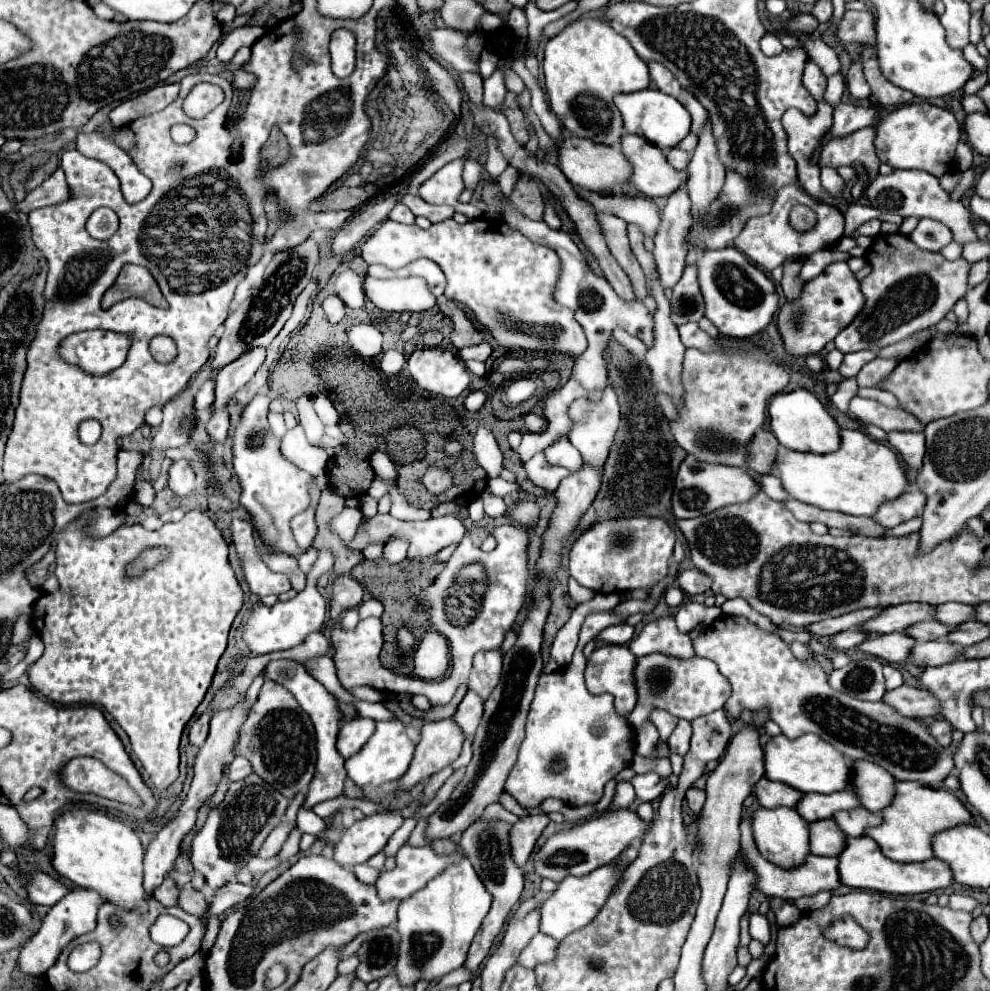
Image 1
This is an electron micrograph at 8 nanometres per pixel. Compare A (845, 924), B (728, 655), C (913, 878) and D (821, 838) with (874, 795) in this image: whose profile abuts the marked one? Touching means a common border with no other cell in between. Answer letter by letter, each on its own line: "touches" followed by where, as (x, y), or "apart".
A: apart
B: touches (879, 765)
C: apart
D: apart

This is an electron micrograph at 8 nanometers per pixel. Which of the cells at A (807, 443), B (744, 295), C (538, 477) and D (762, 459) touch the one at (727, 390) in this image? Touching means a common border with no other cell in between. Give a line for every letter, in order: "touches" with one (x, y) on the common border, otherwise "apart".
A: touches (769, 402)
B: touches (737, 338)
C: apart
D: touches (750, 443)

